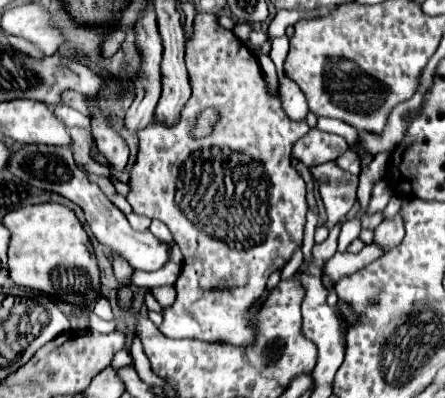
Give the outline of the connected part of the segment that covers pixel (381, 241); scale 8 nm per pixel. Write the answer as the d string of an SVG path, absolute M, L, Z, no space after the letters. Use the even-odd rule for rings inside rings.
M394 216L390 220L382 220L382 224L374 230L374 242L380 248L394 248L404 236L404 224L402 224L402 216Z

